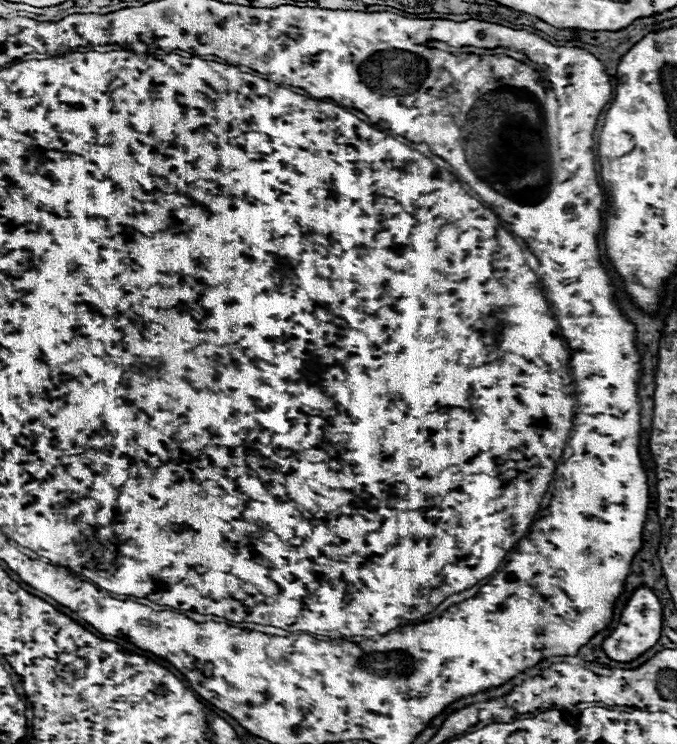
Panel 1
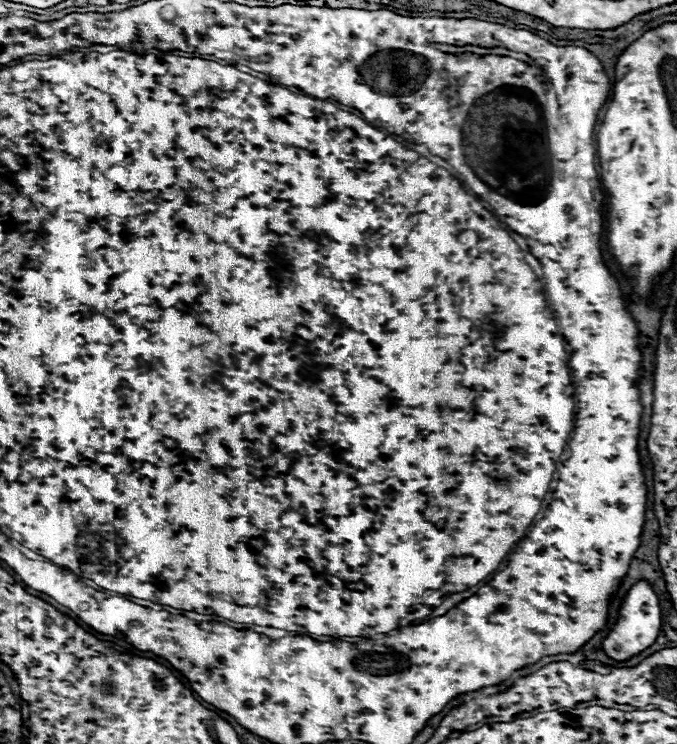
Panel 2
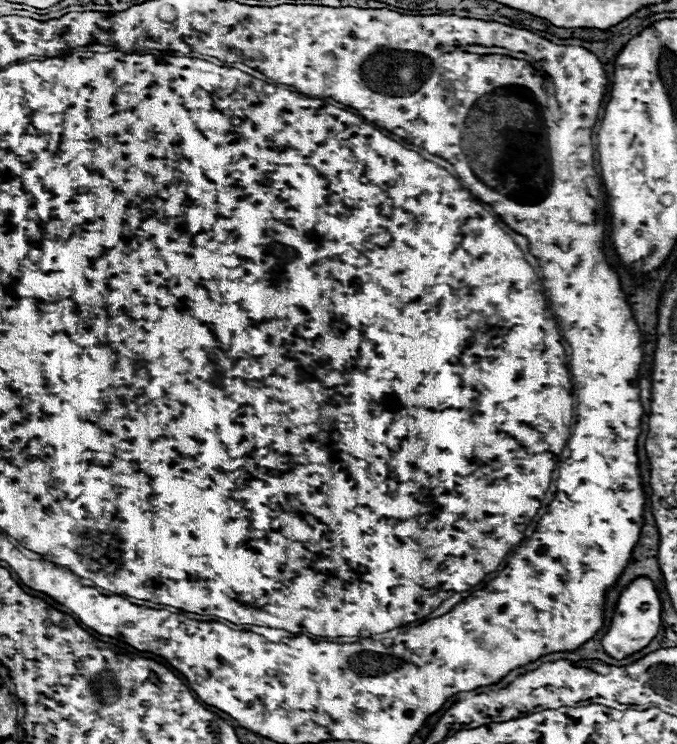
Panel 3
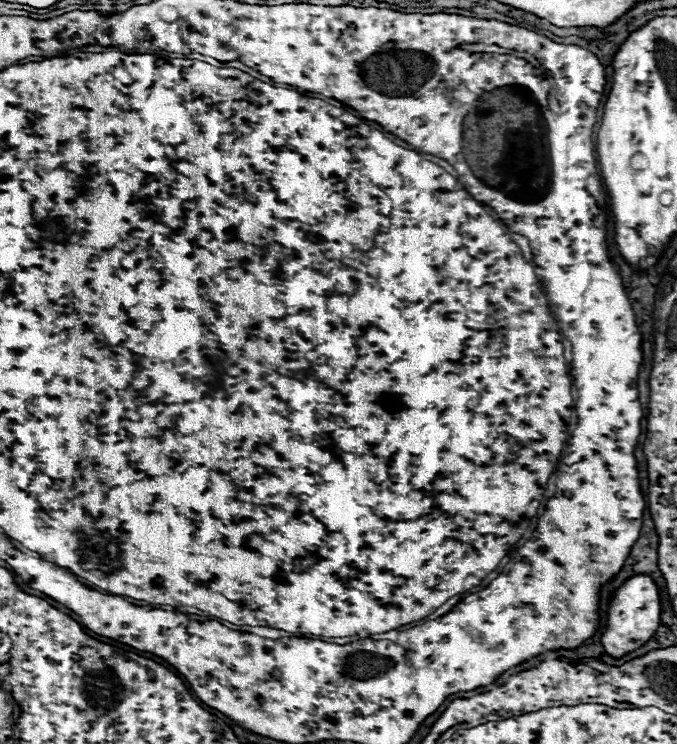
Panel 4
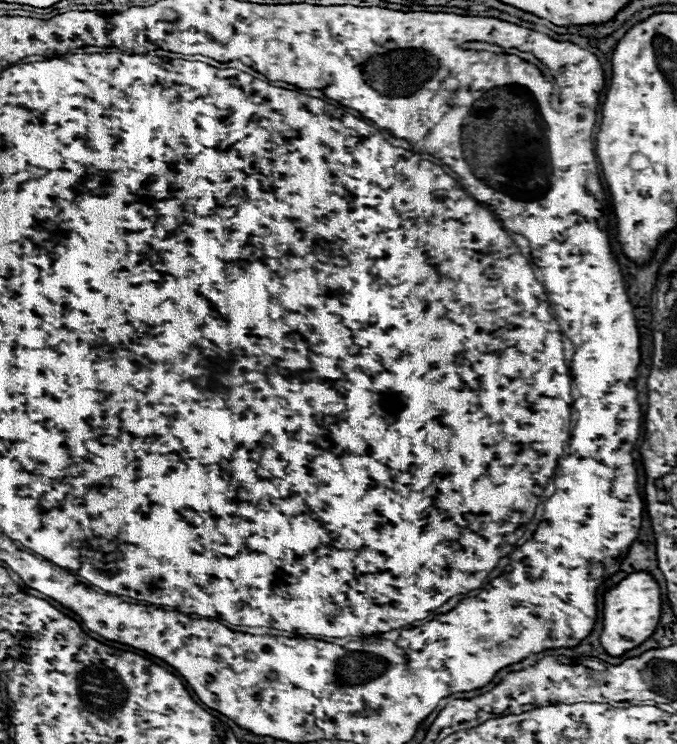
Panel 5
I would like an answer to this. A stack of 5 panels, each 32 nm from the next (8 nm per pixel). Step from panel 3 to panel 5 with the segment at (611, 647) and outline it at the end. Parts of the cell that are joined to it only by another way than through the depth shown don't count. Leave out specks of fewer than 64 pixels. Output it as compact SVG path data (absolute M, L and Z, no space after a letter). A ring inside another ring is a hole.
M646 572L628 574L618 586L604 594L604 628L600 642L610 656L622 656L624 652L646 642L660 622L660 586Z

